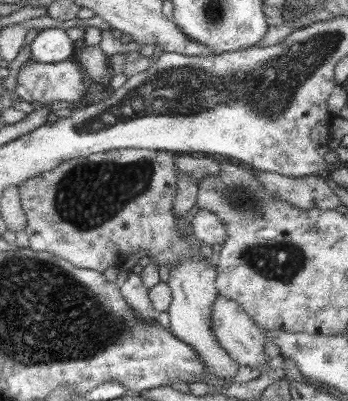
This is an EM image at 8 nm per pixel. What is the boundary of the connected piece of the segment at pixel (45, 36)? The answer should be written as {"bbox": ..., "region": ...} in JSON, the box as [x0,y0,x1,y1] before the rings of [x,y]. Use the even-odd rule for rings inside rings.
{"bbox":[29,27,76,64],"region":[[[56,27],[41,29],[29,44],[29,61],[41,64],[55,64],[68,60],[76,51],[73,43],[63,29]]]}

